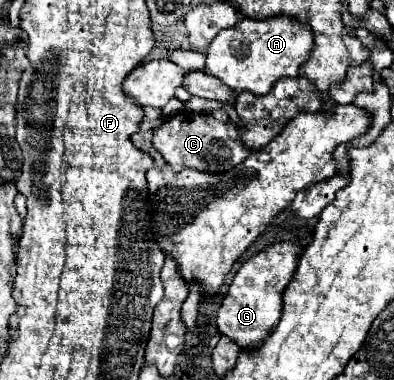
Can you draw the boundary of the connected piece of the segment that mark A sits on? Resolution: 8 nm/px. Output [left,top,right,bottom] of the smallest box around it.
[206,19,312,97]

